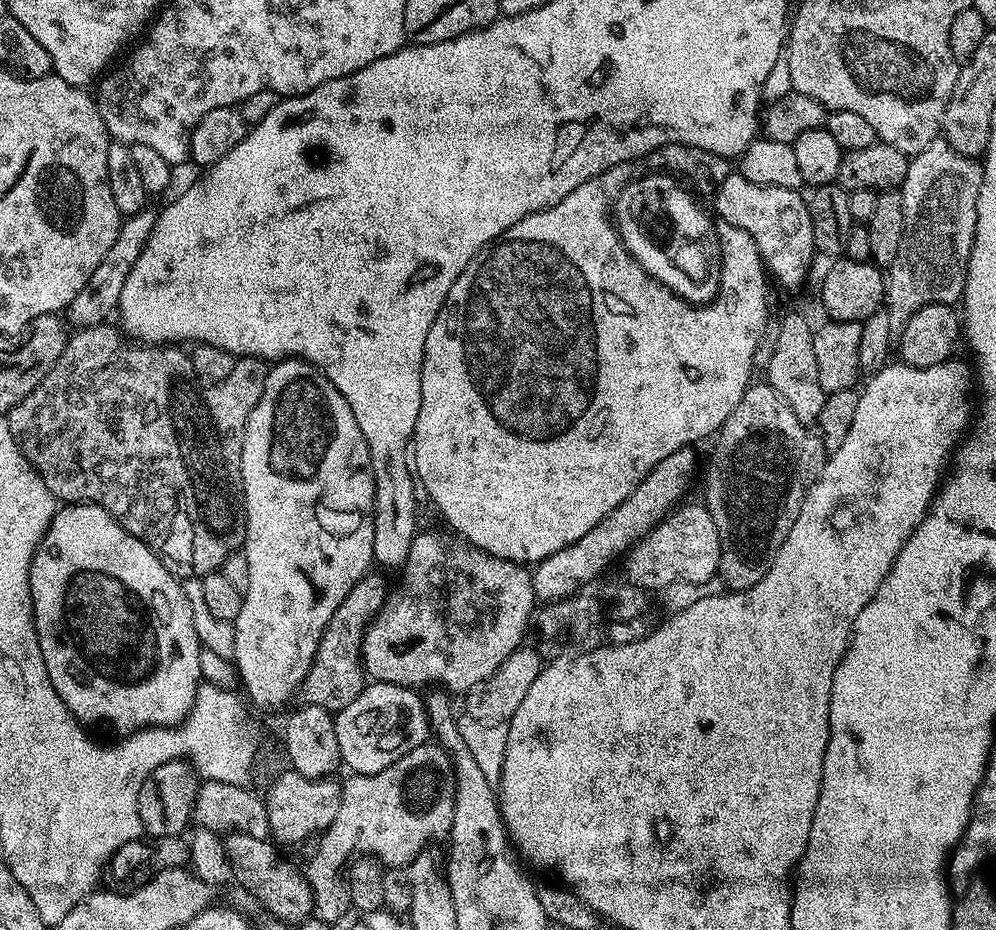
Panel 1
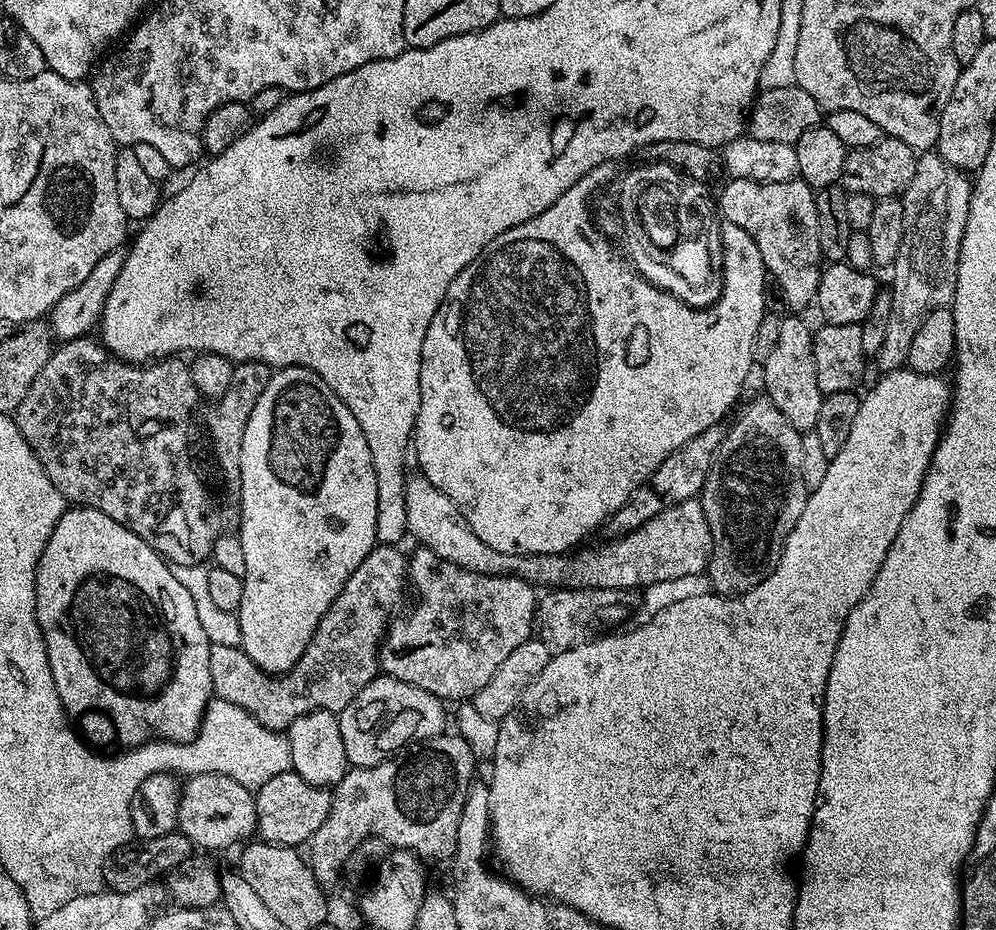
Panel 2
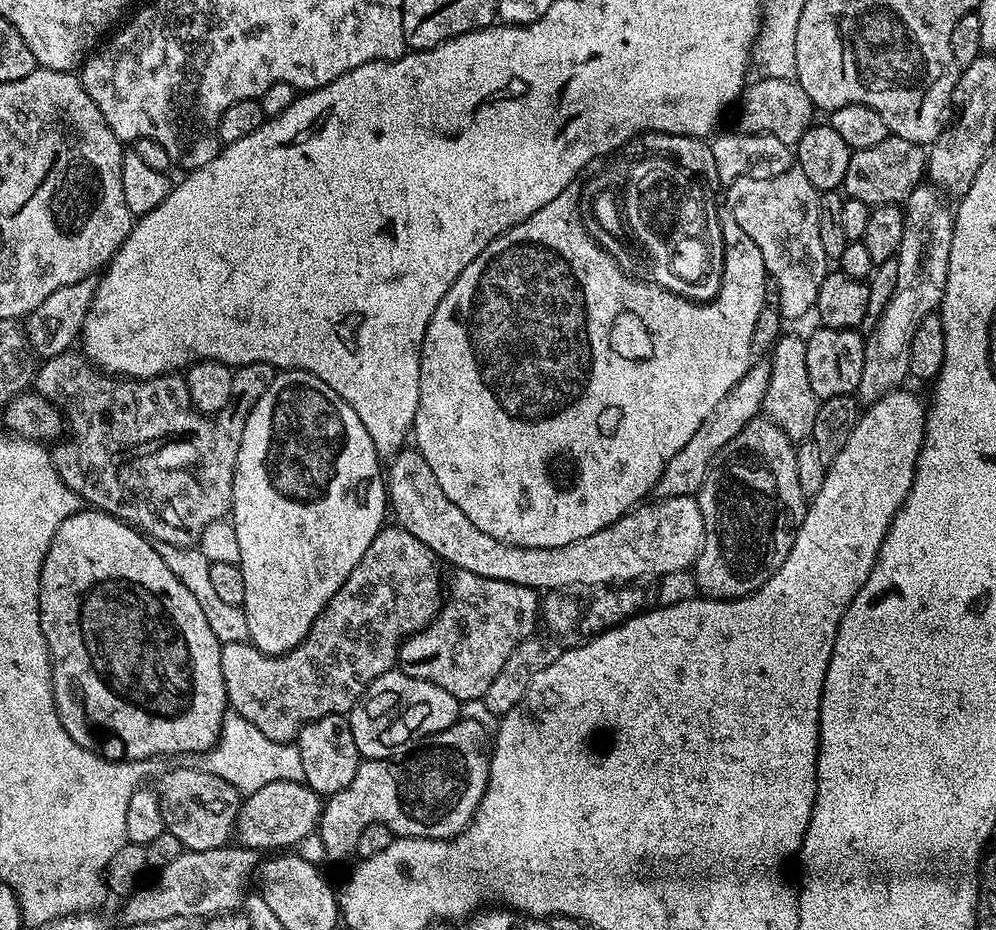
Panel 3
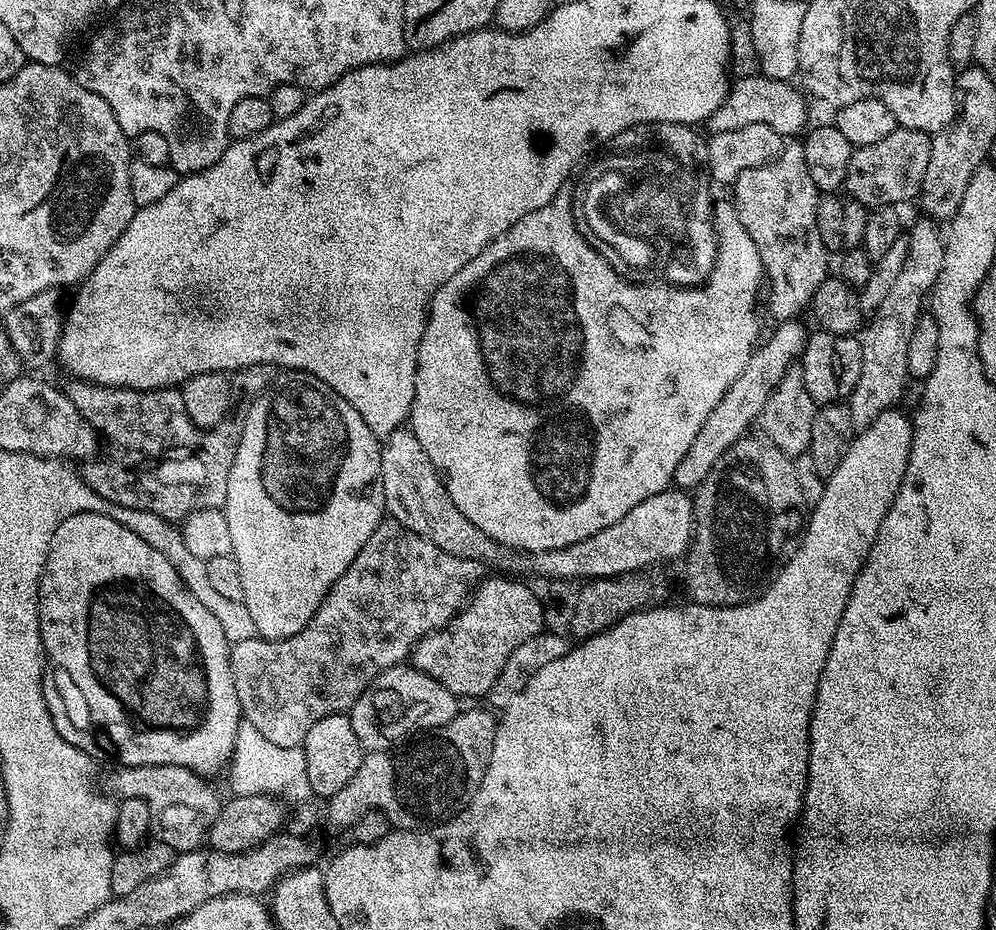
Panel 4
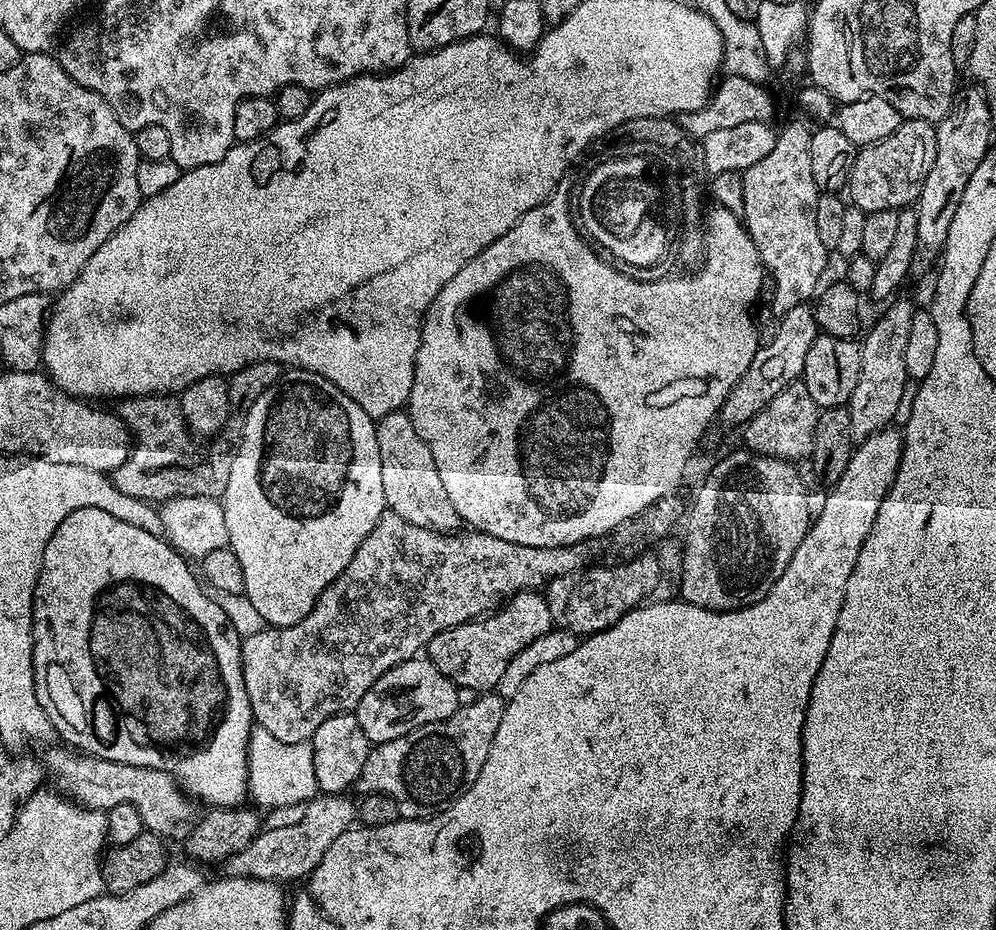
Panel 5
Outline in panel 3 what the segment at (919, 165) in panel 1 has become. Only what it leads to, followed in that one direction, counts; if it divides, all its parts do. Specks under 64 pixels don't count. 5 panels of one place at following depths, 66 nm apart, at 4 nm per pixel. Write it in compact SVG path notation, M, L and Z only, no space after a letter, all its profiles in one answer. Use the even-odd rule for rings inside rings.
M921 186L912 191L902 205L902 246L895 259L898 262L898 282L894 286L894 294L890 294L890 302L886 302L886 310L882 310L882 318L876 321L871 329L872 337L869 335L864 345L862 382L855 391L861 405L873 404L887 392L897 391L903 385L900 383L906 378L909 379L910 342L914 342L914 330L918 330L921 320L933 315L940 307L940 299L946 290L946 276L950 270L951 243L954 242L954 212L950 204L948 208L947 202L949 203L941 189L935 186Z

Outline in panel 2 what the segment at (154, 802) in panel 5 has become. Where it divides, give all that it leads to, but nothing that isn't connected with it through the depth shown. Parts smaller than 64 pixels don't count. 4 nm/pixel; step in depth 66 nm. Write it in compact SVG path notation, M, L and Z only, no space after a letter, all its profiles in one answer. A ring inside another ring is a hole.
M207 770L197 771L188 778L180 789L176 826L197 849L235 849L251 837L248 835L256 832L256 797L253 789L242 786L242 782L234 782L234 778L226 778L226 774L214 774Z

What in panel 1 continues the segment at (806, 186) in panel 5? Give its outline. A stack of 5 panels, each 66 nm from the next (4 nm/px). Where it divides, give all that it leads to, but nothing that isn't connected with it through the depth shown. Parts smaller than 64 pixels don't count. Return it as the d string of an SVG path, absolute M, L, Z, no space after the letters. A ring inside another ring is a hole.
M739 174L728 176L714 193L715 215L730 222L730 226L738 226L738 230L746 230L746 234L754 238L767 275L771 279L773 276L784 288L798 287L812 268L812 256L817 255L808 201L800 195L795 188L755 184Z

